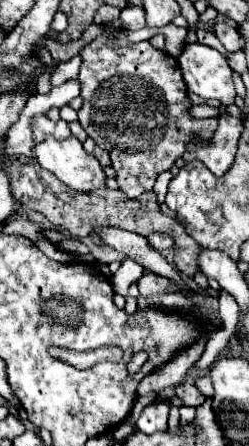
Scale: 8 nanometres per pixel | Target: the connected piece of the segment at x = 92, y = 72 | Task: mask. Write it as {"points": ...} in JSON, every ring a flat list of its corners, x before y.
{"points":[[106,32,102,38,96,38,92,44,80,50,82,66,80,66,80,84,82,84,82,98,84,104,78,110,80,122,90,122,88,136,96,140,96,144,108,150,112,168,116,170,116,184,128,198,138,198,142,192,152,190,154,180,160,172,170,170,170,166,182,158,186,142,190,136,198,136,200,140,210,140,218,128,218,118,208,120,194,120,188,114,190,100,188,90,182,80,182,72,178,68,176,58,170,54,156,50,148,40,138,42,126,48,112,48,106,44,110,36,118,32]]}

